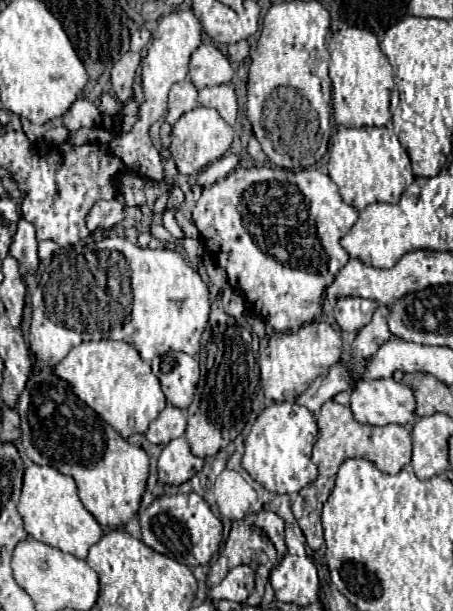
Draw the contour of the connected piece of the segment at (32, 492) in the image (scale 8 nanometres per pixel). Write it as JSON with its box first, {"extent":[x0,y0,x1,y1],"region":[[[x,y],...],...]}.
{"extent":[18,464,102,560],"region":[[[32,464],[26,468],[18,512],[24,520],[24,530],[28,532],[28,536],[80,560],[84,560],[88,550],[102,538],[102,526],[82,506],[74,478],[60,474],[50,466]]]}

